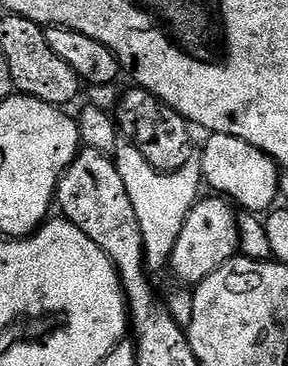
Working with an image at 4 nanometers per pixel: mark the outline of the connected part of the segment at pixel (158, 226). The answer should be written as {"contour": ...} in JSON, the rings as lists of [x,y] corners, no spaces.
{"contour":[[[194,159],[183,166],[178,173],[161,173],[150,165],[145,165],[143,171],[145,172],[145,193],[149,196],[145,201],[145,209],[143,205],[145,260],[148,268],[156,271],[170,264],[173,248],[179,239],[179,231],[183,231],[183,223],[202,196],[201,162]]]}

